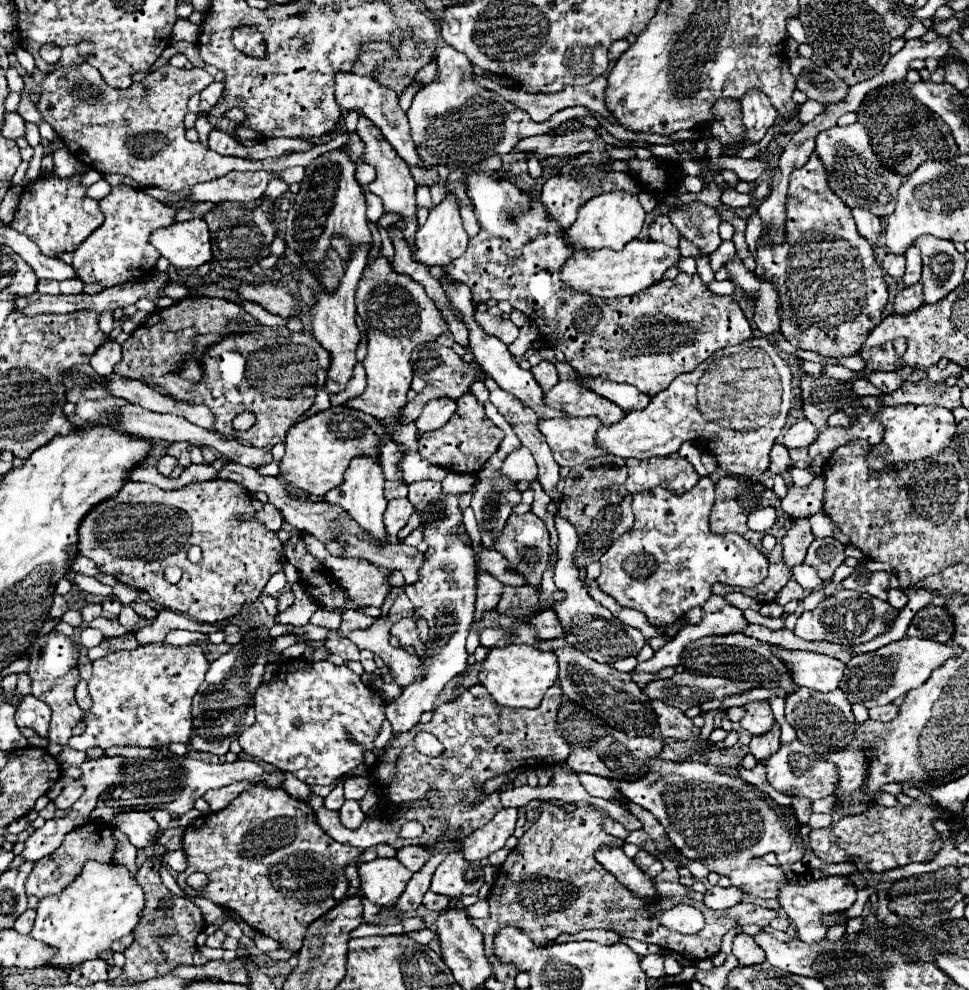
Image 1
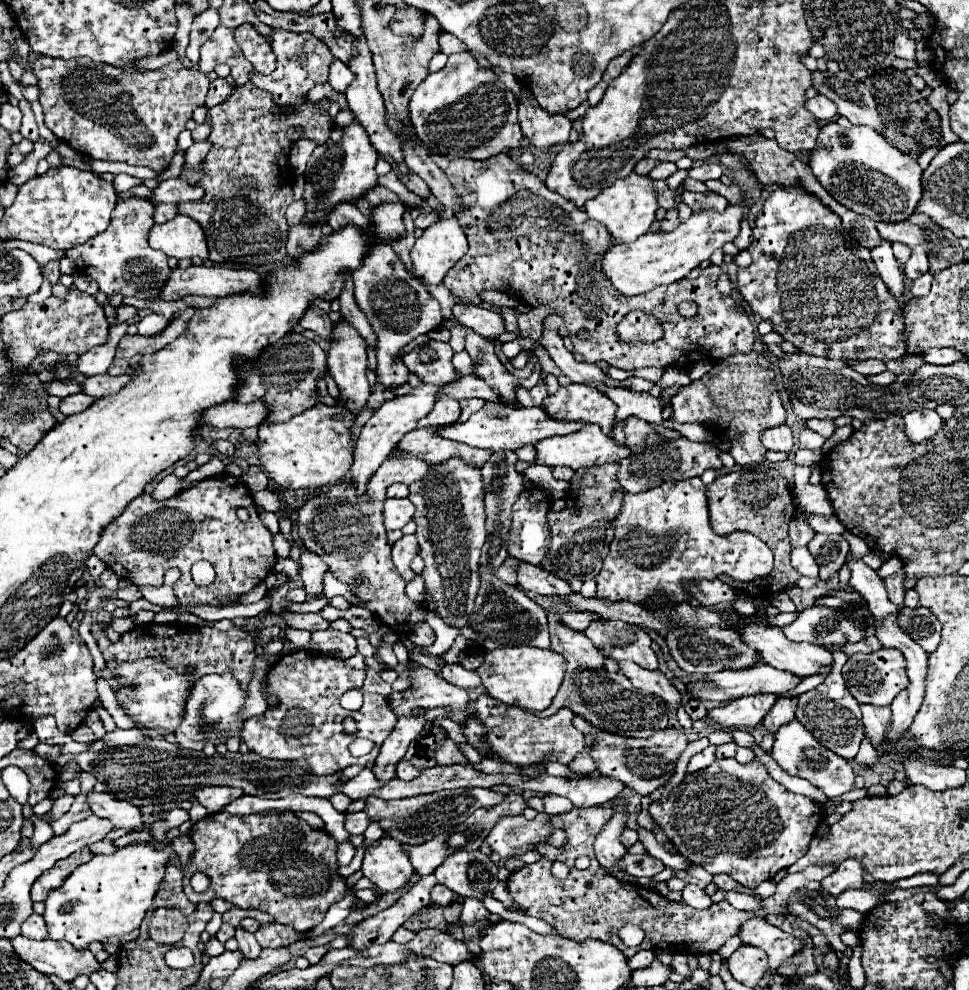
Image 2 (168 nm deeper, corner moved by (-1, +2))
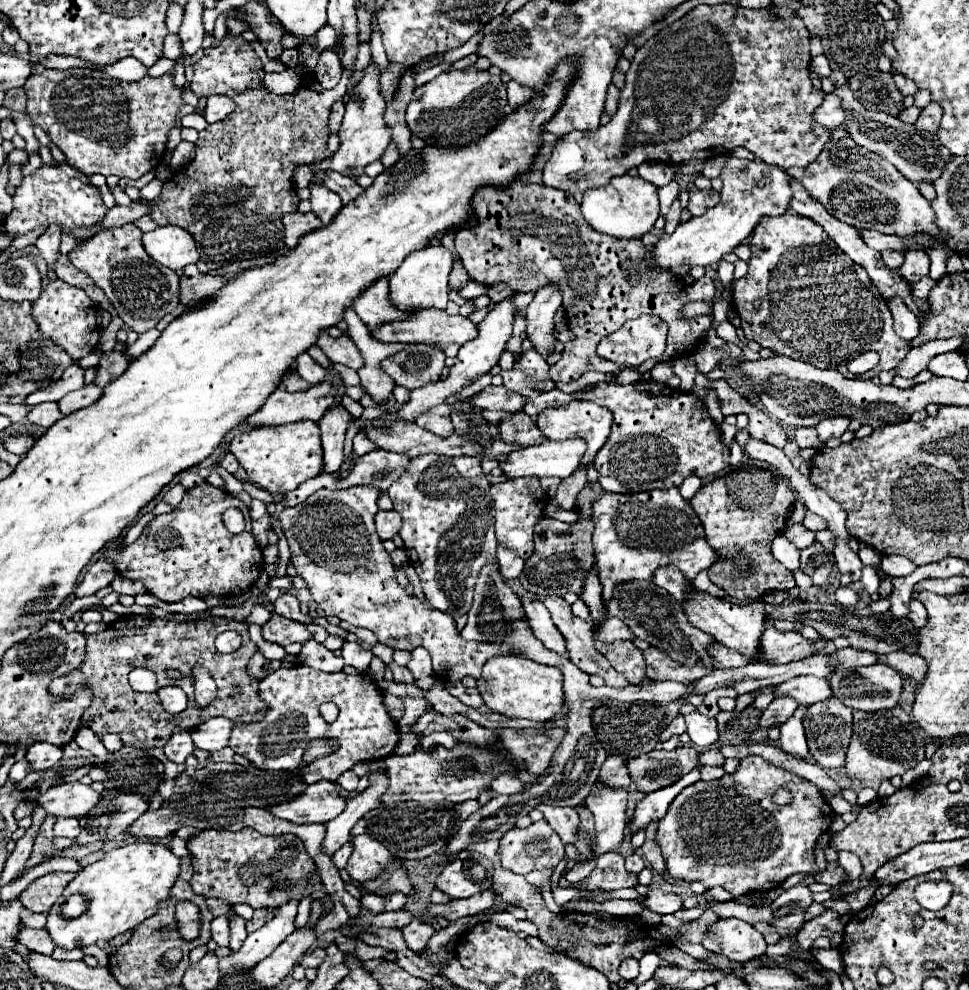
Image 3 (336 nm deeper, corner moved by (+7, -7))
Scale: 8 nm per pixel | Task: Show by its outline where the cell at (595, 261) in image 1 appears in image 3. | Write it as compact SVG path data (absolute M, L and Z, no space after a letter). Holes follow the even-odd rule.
M728 157L720 179L724 181L720 203L706 211L706 215L692 217L686 223L680 223L672 235L664 235L658 245L652 249L652 263L670 269L678 263L688 263L688 267L710 265L722 259L724 253L734 251L746 237L752 235L762 217L782 215L792 199L790 175L786 169L768 165L764 161L746 161L738 157Z

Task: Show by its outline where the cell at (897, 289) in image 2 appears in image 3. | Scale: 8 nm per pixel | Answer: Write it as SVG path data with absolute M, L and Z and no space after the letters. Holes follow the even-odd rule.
M896 297L896 301L892 299L888 305L890 305L892 317L894 317L894 331L904 341L912 341L916 335L920 335L920 325L918 325L916 315L912 311L908 311L898 297Z

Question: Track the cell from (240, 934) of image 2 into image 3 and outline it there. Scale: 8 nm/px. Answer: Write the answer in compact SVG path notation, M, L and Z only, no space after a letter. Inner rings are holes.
M234 915L230 921L230 949L236 951L246 939L246 921L240 915Z

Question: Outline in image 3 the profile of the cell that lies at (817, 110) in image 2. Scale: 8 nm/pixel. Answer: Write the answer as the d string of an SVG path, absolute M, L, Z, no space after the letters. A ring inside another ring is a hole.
M826 95L824 103L816 109L814 113L814 121L818 121L820 125L828 127L828 129L836 129L846 121L846 111L842 107L840 97L836 95Z

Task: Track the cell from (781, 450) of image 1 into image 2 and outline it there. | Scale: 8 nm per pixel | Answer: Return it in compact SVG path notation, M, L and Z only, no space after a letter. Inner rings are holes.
M786 424L776 426L776 428L768 428L766 432L762 432L762 444L772 452L788 454L792 450L792 446L794 446L792 430Z

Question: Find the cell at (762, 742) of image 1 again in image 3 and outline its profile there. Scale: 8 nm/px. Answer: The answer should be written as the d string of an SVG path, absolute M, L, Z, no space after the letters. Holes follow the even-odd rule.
M776 697L768 709L764 711L764 715L760 717L760 727L780 727L788 717L792 717L792 713L796 711L798 701L792 697Z

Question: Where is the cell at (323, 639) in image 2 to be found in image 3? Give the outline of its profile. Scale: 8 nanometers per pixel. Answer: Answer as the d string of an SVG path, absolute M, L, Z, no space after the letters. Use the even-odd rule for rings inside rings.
M310 639L302 645L302 651L298 655L300 665L308 665L316 671L326 671L326 673L336 673L342 671L344 659L336 657L332 651L328 651L322 643Z

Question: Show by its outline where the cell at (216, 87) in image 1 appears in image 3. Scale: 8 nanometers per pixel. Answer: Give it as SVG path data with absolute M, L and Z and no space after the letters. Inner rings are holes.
M210 95L206 105L206 121L216 123L234 111L234 101L226 95Z

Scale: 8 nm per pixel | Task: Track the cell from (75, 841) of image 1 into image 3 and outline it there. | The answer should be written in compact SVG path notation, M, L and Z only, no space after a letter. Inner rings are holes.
M48 873L44 877L38 877L34 883L30 883L22 895L20 901L26 909L34 913L48 913L48 909L56 903L56 899L62 895L66 885L74 879L74 873Z

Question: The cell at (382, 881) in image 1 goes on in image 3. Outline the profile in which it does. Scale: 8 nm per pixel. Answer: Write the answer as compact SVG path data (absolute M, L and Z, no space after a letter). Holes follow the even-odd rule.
M360 835L352 837L352 847L354 851L346 865L346 871L354 881L364 883L368 879L374 879L382 869L386 869L390 851L380 841Z

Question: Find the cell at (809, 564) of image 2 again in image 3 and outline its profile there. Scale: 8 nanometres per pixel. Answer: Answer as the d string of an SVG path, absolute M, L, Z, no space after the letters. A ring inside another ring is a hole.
M784 533L774 537L774 541L772 541L772 555L782 565L786 565L786 569L790 569L790 571L796 571L800 567L800 561L798 561L800 553L798 553L796 545L792 545L792 541L786 539Z

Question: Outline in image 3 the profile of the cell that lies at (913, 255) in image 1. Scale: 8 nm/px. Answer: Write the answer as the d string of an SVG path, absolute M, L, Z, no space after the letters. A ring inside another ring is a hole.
M908 251L904 255L904 263L900 265L898 273L906 279L906 281L920 281L922 277L926 277L930 271L930 259L924 251Z

